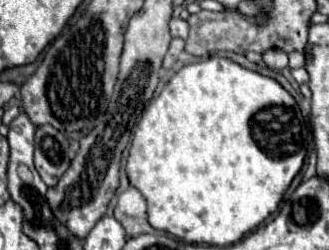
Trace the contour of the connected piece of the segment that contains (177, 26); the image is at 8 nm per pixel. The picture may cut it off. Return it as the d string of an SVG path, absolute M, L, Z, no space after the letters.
M171 19L171 21L169 21L169 29L171 29L171 37L187 39L187 33L189 33L187 21L183 21L183 19Z

